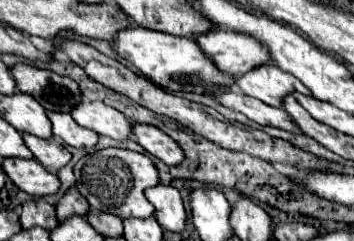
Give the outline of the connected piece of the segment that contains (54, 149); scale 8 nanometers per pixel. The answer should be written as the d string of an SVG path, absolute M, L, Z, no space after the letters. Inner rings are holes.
M22 133L22 139L24 139L24 145L30 149L30 153L34 155L34 159L38 163L42 163L44 167L60 169L72 159L70 151L60 141L56 141L54 137L52 139L40 139L36 135Z

